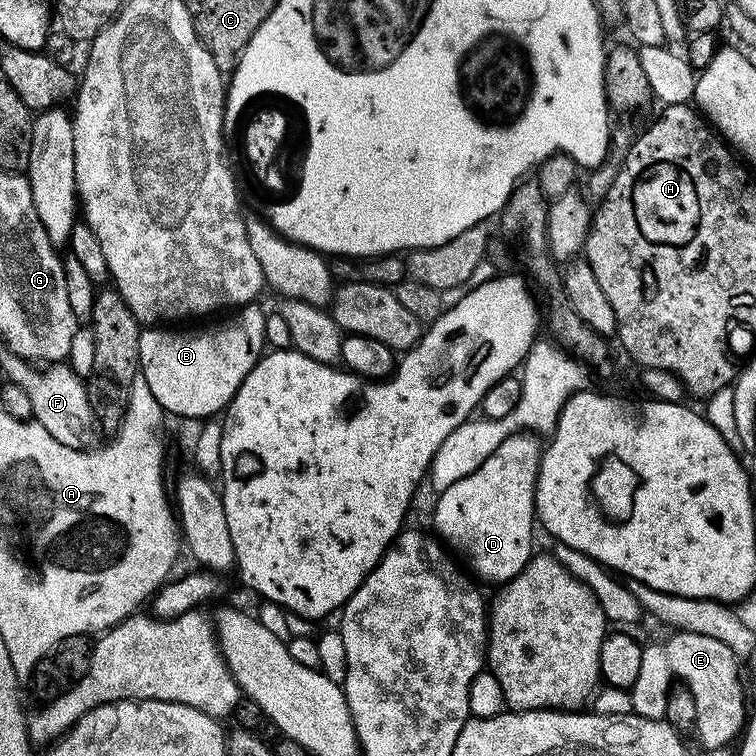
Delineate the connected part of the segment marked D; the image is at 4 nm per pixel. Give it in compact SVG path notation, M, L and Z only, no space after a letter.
M526 430L510 435L478 470L454 482L436 498L435 533L450 548L464 554L478 578L498 586L516 577L534 552L532 526L536 524L536 480L542 455L538 440L535 433Z

